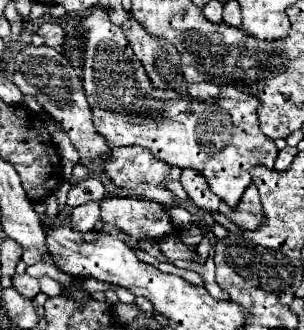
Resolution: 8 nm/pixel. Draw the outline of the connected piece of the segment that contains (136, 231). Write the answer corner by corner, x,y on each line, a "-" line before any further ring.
106,197
100,201
102,221
134,239
158,239
174,233
166,209
156,201
134,197

